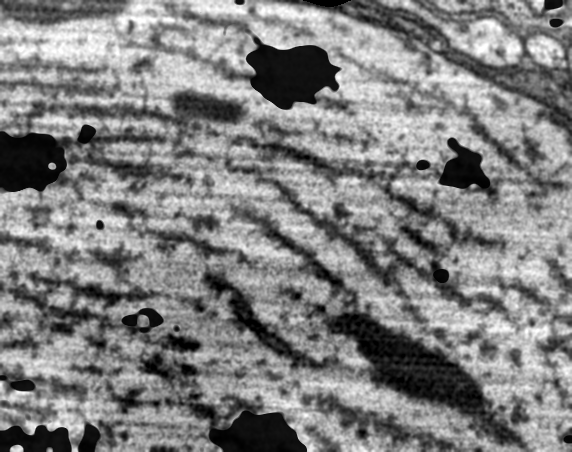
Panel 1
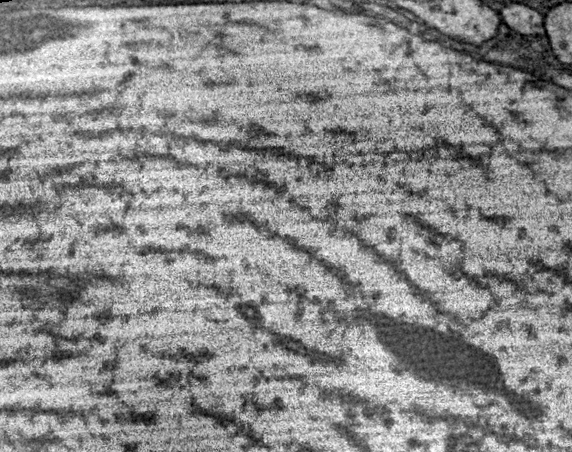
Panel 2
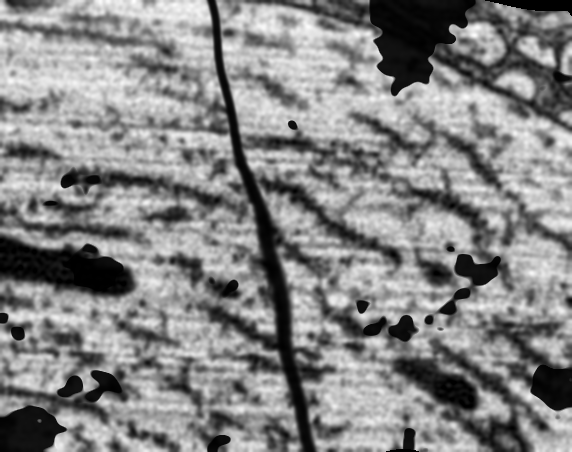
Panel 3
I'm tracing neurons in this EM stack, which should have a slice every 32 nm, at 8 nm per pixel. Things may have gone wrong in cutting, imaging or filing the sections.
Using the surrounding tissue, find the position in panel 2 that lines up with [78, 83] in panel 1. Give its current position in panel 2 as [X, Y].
[62, 110]

